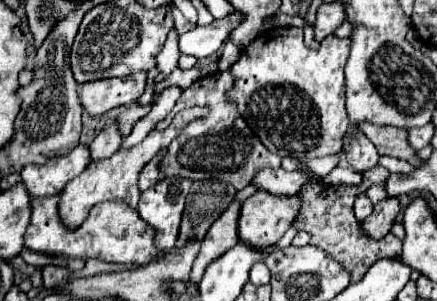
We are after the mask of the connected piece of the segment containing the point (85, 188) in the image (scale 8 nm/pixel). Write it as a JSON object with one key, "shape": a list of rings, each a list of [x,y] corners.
{"shape":[[[192,106],[192,108],[186,108],[182,112],[178,112],[172,120],[172,124],[166,128],[166,130],[150,130],[150,134],[136,146],[128,148],[128,150],[118,150],[114,152],[114,156],[106,158],[106,160],[94,160],[94,164],[88,164],[88,168],[74,180],[70,180],[66,184],[66,188],[62,190],[62,198],[60,198],[60,218],[62,222],[68,226],[68,228],[78,228],[88,212],[92,210],[94,204],[98,202],[106,202],[106,200],[116,200],[116,198],[122,198],[126,200],[132,208],[138,206],[138,198],[140,198],[140,190],[138,190],[138,174],[140,170],[162,150],[162,148],[168,148],[168,144],[178,136],[178,132],[190,124],[192,120],[196,118],[204,118],[208,114],[208,106]]]}

